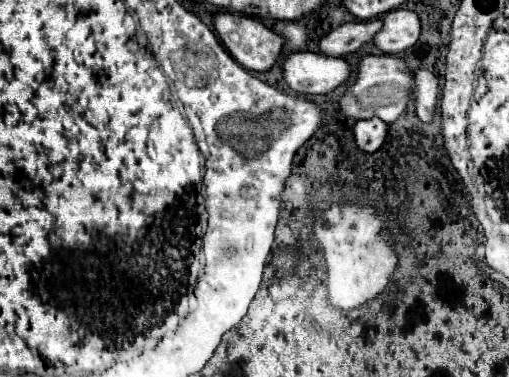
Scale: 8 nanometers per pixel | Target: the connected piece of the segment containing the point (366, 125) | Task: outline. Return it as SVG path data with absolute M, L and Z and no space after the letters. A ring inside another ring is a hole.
M369 118L369 120L359 120L353 128L355 142L363 152L377 152L387 134L389 134L389 124L385 124L379 118Z

